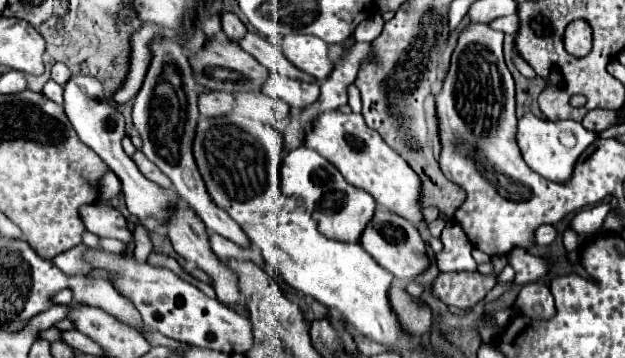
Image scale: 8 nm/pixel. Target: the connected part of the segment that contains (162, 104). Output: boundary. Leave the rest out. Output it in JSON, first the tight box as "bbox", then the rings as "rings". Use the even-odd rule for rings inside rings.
{"bbox":[132,35,248,245],"rings":[[[156,35],[152,39],[152,43],[148,45],[148,49],[152,55],[150,65],[148,65],[144,83],[138,91],[138,95],[134,97],[134,107],[132,107],[134,127],[138,129],[138,133],[144,141],[142,153],[164,175],[170,177],[180,199],[184,199],[184,203],[188,203],[188,207],[192,207],[192,211],[196,211],[196,215],[206,223],[208,229],[212,229],[214,233],[218,233],[238,245],[246,245],[248,243],[246,233],[226,211],[222,211],[212,201],[212,197],[208,195],[208,189],[204,185],[204,179],[198,171],[198,165],[194,161],[192,143],[194,143],[196,125],[200,119],[200,111],[198,111],[200,85],[194,77],[188,55],[184,53],[184,47],[178,41],[174,41],[170,37],[162,37],[162,35]]]}

